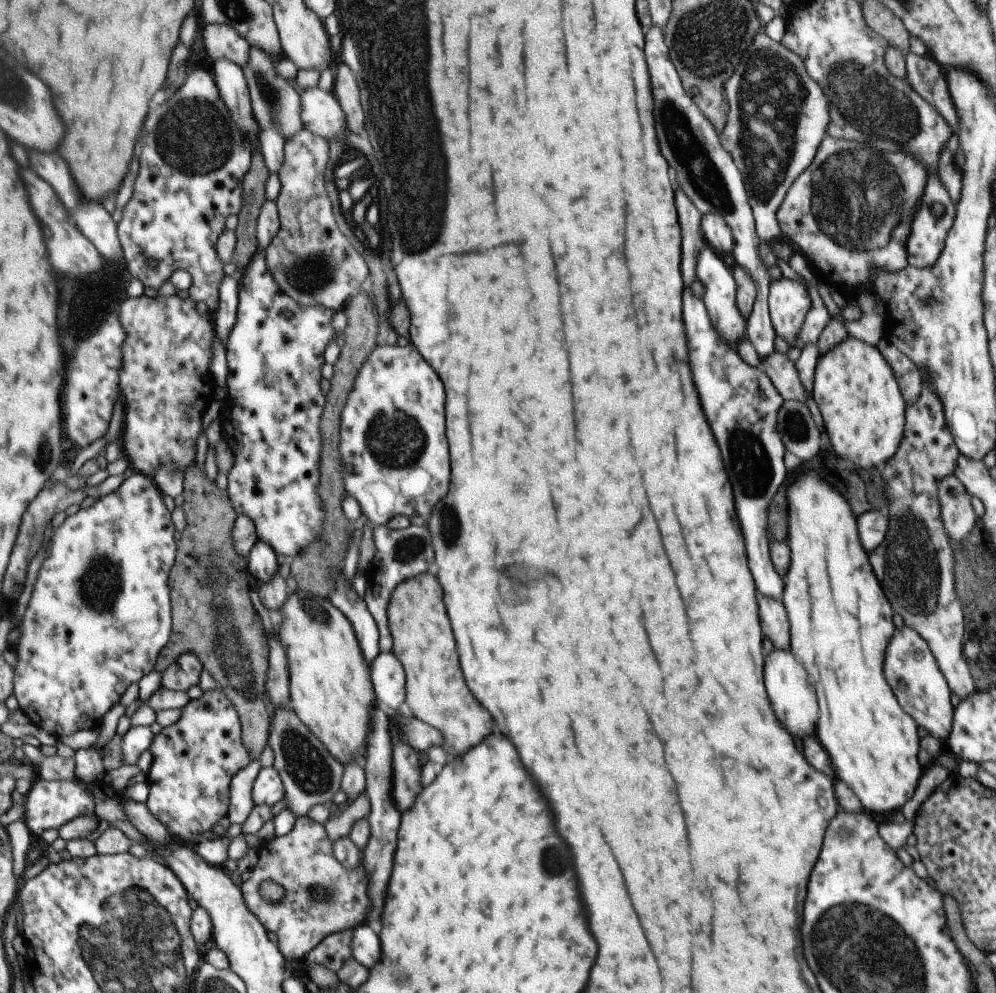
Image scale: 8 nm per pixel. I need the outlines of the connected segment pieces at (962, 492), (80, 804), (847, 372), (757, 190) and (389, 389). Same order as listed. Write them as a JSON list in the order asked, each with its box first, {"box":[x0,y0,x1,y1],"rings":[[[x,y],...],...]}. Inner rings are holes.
[{"box":[936,474,977,542],"rings":[[[953,474],[944,476],[936,485],[940,517],[949,542],[966,541],[977,518],[969,503],[970,495]]]},{"box":[24,779,95,839],"rings":[[[45,779],[33,780],[25,802],[26,816],[24,821],[28,826],[29,832],[34,835],[35,838],[40,839],[41,832],[45,832],[47,828],[54,828],[55,830],[58,830],[59,827],[63,826],[71,819],[75,819],[76,816],[95,815],[92,796],[88,793],[88,791],[82,788],[83,785],[87,784],[83,784],[81,782],[74,783],[73,781],[48,781]]]},{"box":[812,336,906,470],"rings":[[[847,336],[833,348],[818,355],[812,380],[812,399],[822,416],[823,428],[828,434],[832,449],[839,456],[849,458],[855,466],[873,466],[873,469],[877,470],[877,464],[885,462],[897,450],[904,427],[906,404],[889,363],[876,346]]]},{"box":[718,32,829,252],"rings":[[[759,32],[753,37],[753,40],[743,52],[742,57],[739,59],[731,76],[725,80],[724,88],[727,102],[729,102],[729,108],[726,114],[725,126],[721,129],[718,137],[721,146],[729,153],[733,164],[735,164],[744,180],[744,189],[748,196],[748,203],[752,212],[752,217],[754,218],[754,229],[758,236],[758,240],[765,241],[768,244],[769,242],[785,242],[785,244],[791,246],[793,251],[797,252],[795,246],[793,246],[791,242],[787,242],[786,236],[781,232],[776,221],[776,212],[779,203],[783,200],[783,197],[787,192],[788,186],[809,166],[809,163],[813,160],[815,150],[817,150],[819,142],[821,142],[821,138],[823,138],[823,135],[826,133],[825,127],[827,126],[827,120],[829,118],[829,116],[827,116],[827,99],[821,94],[821,87],[807,74],[801,60],[792,52],[787,51],[786,48],[783,48],[779,43],[773,42],[773,40],[763,32]]]},{"box":[338,342,449,526],"rings":[[[409,342],[403,347],[397,345],[376,345],[358,370],[344,407],[340,412],[338,451],[342,460],[344,492],[355,498],[361,514],[365,515],[366,520],[372,526],[385,525],[395,515],[410,517],[419,514],[419,516],[429,516],[431,508],[447,494],[449,460],[447,460],[447,442],[445,442],[445,432],[443,432],[443,402],[445,402],[445,394],[443,394],[443,386],[441,386],[437,374],[429,368],[429,364],[425,364],[425,360],[417,354],[417,350]]]}]

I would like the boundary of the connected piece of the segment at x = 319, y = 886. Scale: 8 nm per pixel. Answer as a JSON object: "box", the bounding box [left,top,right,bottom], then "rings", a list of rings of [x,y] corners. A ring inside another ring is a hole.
{"box":[240,817,369,962],"rings":[[[308,817],[294,820],[287,834],[274,837],[261,844],[257,862],[249,870],[249,878],[241,882],[240,891],[245,906],[260,920],[267,932],[277,937],[279,952],[287,962],[297,961],[307,954],[324,936],[339,932],[345,928],[353,929],[365,918],[369,910],[369,902],[365,896],[364,868],[361,864],[353,871],[343,868],[332,853],[332,842],[328,839],[325,829]],[[270,880],[283,887],[284,895],[279,903],[269,904],[261,898],[259,887],[261,882]]]}

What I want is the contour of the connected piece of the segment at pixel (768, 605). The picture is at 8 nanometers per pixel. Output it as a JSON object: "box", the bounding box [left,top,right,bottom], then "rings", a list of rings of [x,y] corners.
{"box":[759,598,789,650],"rings":[[[759,598],[759,622],[763,636],[773,644],[773,648],[787,650],[789,648],[789,626],[785,618],[785,610],[775,600]]]}

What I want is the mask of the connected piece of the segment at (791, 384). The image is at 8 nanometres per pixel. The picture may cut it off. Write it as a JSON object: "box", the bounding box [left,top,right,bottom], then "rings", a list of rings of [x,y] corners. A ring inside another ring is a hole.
{"box":[759,351,807,403],"rings":[[[777,351],[770,352],[768,357],[759,360],[759,368],[767,375],[775,390],[784,401],[799,401],[804,403],[807,398],[798,379],[794,363],[787,356]]]}

